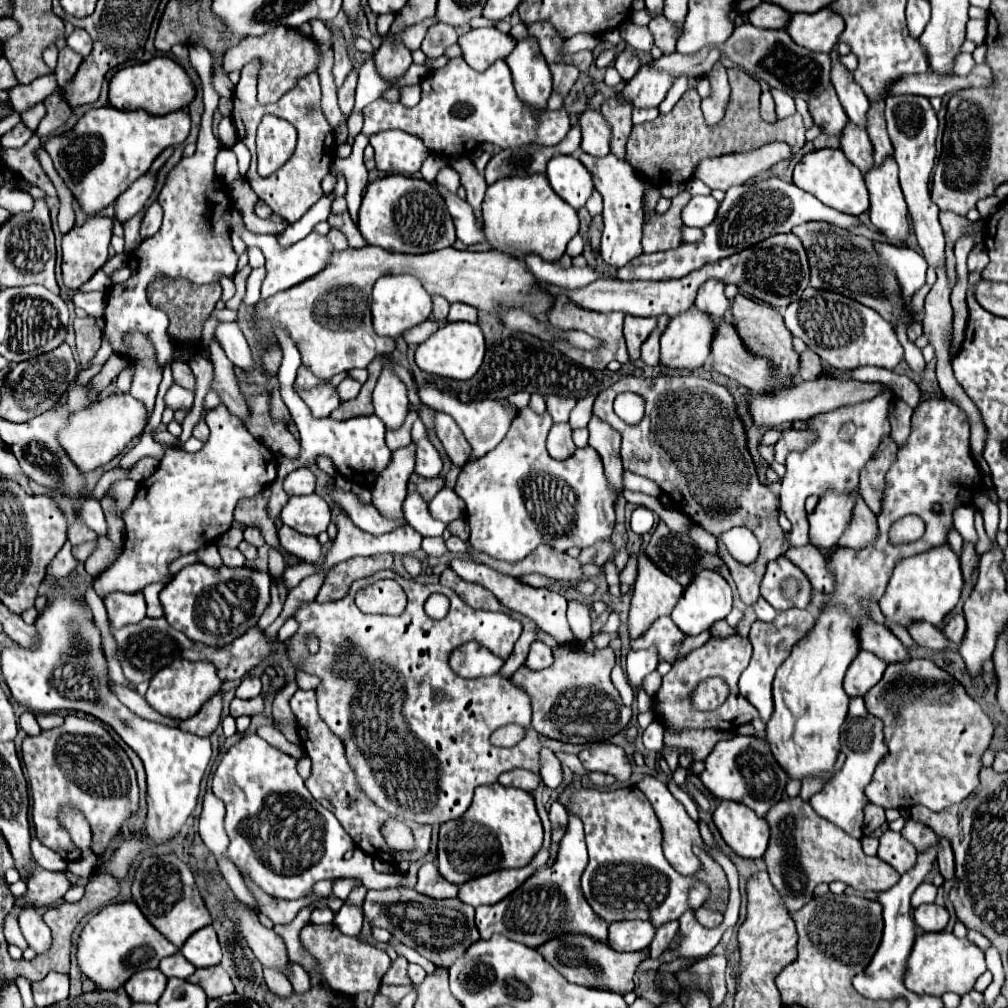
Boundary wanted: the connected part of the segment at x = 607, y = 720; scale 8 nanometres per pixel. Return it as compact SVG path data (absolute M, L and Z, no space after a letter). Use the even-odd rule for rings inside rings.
M561 646L555 650L555 664L547 670L531 672L521 666L511 682L523 688L533 706L531 726L553 740L569 744L593 744L607 742L617 732L625 730L631 720L631 708L623 704L617 688L611 682L611 668L615 664L615 654L611 648L587 654L577 646Z

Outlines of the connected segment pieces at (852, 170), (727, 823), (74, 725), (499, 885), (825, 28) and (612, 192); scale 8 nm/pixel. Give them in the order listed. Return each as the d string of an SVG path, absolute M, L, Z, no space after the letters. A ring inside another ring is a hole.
M823 148L823 150L805 154L793 170L793 184L805 192L811 192L825 206L831 206L845 214L859 216L869 208L869 196L867 196L867 188L863 182L863 174L859 172L859 168L853 162L849 162L845 158L845 154L841 150Z
M721 800L713 812L713 822L725 844L741 858L761 858L769 842L769 826L747 806L731 800Z
M69 714L63 726L41 730L39 736L27 736L21 744L21 758L33 794L35 834L65 862L77 860L79 848L57 820L63 804L73 804L87 816L93 830L91 850L101 856L121 830L121 824L139 810L139 788L131 760L99 722Z
M543 848L525 868L499 870L499 872L491 872L491 874L473 878L459 886L459 900L467 902L471 906L495 904L495 902L499 902L499 898L505 898L515 888L519 888L535 870L545 866L547 860L549 860L549 850Z
M823 8L813 14L793 14L785 30L795 44L829 54L837 46L843 28L843 18L829 8Z
M579 152L577 158L581 164L589 170L593 176L595 188L603 194L603 220L605 220L605 230L601 238L601 258L613 266L625 266L633 258L641 254L641 228L643 228L643 182L639 182L639 176L635 170L625 162L615 158L615 154L607 154L603 158L591 158L589 154Z

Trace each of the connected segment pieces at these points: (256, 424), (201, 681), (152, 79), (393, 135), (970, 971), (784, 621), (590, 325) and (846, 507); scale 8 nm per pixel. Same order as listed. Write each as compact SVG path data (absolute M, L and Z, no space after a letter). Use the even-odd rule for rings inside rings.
M267 394L247 398L247 404L251 408L251 418L245 420L245 426L271 452L275 452L275 454L281 452L289 459L296 458L299 454L299 442L283 424L271 420L269 400L271 398Z
M175 658L171 666L165 666L163 670L159 670L159 674L155 674L155 678L151 678L151 686L145 694L145 700L153 706L153 710L167 718L187 720L195 716L201 710L201 706L219 692L221 678L215 676L215 668L211 666L211 662L191 662L185 658Z
M153 58L145 64L121 68L109 82L109 104L119 110L145 110L153 116L163 116L179 108L187 108L195 98L195 88L187 72L171 58Z
M401 130L373 134L371 146L375 148L377 170L387 174L415 174L419 172L423 160L429 156L429 150L417 136Z
M949 932L921 934L915 940L913 952L909 956L909 966L905 974L905 986L915 994L941 996L945 992L955 992L959 996L973 990L975 980L987 970L983 952L967 938L957 938Z
M791 608L785 612L779 612L773 622L753 622L749 632L749 642L753 644L753 658L745 672L739 678L739 690L741 694L759 710L759 716L763 722L769 722L773 714L773 696L771 696L771 682L775 678L775 670L783 664L783 660L789 656L791 648L799 638L803 638L815 622L815 616L809 610Z
M557 298L553 310L551 310L549 314L545 314L545 320L547 320L549 324L553 324L555 328L561 328L561 330L583 330L583 332L587 332L589 336L603 340L603 346L597 348L597 350L591 350L591 352L573 348L571 344L563 342L561 338L553 342L553 346L555 346L557 350L561 350L565 356L569 356L571 360L575 360L575 362L579 362L579 364L585 364L585 366L589 366L589 368L603 370L611 360L619 360L619 362L627 362L627 360L629 360L627 346L625 346L625 338L623 338L623 316L625 316L625 314L619 314L619 312L599 314L599 312L583 310L581 306L571 306L571 302L567 302L567 298Z
M827 492L819 498L819 504L809 514L809 542L817 548L835 548L847 522L851 510L855 506L855 498L847 494Z

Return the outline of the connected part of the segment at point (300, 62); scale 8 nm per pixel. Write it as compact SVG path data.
M273 26L271 30L267 30L267 34L257 38L245 38L237 46L229 48L223 58L223 68L241 70L253 58L259 58L263 62L263 68L259 72L259 96L257 96L261 104L277 102L283 94L287 94L297 84L297 78L315 72L319 66L319 52L315 42L309 36L303 36L297 30L285 26Z

